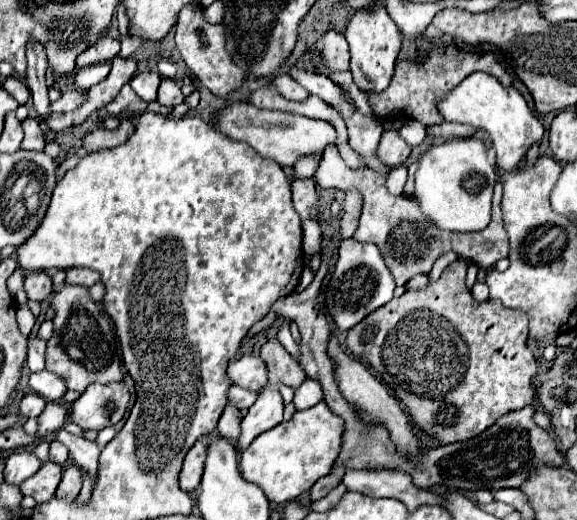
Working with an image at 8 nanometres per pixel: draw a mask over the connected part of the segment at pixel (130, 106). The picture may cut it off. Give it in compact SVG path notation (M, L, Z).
M123 85L121 93L107 105L107 111L111 115L123 115L123 113L143 113L143 111L155 111L155 113L163 113L169 115L171 109L161 107L159 103L145 103L143 99L137 97L137 93L131 89L131 85Z

